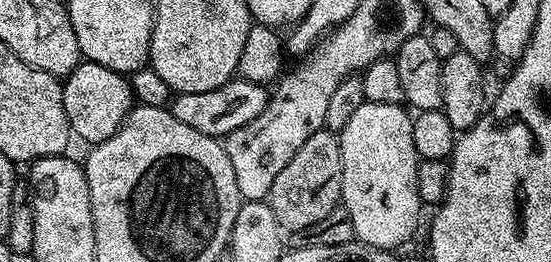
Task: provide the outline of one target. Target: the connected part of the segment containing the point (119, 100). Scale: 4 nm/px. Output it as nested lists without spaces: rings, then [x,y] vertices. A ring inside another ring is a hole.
[[[81,60],[71,75],[63,78],[62,84],[62,103],[68,128],[75,136],[77,133],[82,140],[88,141],[87,143],[99,143],[110,139],[110,135],[114,135],[114,131],[120,129],[121,123],[128,118],[129,111],[134,107],[129,78],[93,61]]]

